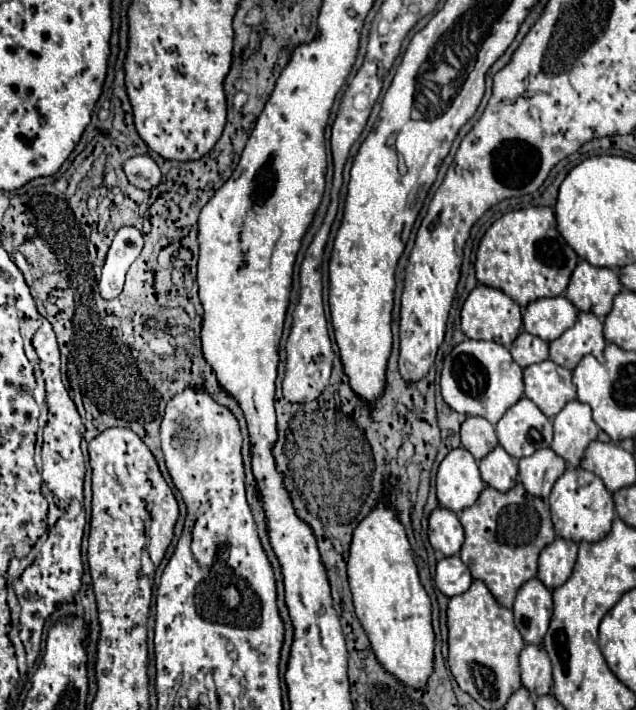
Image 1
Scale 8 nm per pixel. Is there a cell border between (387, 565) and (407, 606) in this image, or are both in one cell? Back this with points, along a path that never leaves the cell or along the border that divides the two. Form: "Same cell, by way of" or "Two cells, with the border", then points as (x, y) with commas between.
Same cell, by way of (389, 585)

